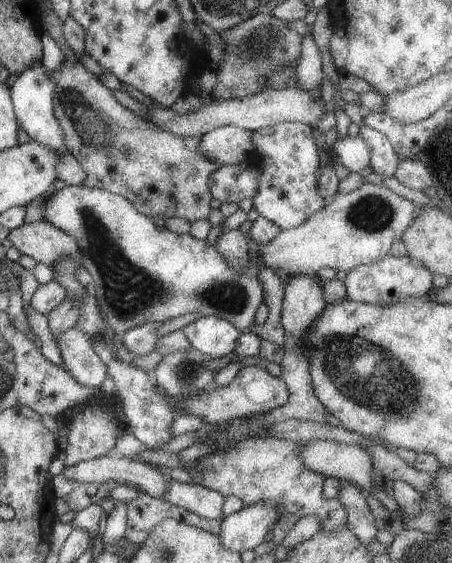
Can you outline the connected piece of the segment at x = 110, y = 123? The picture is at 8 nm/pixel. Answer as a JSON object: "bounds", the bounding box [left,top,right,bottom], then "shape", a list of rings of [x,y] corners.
{"bounds":[45,60,220,223],"shape":[[[64,60],[55,71],[45,71],[45,74],[55,82],[53,110],[63,128],[65,144],[87,174],[82,184],[84,187],[97,187],[124,196],[150,219],[159,215],[165,219],[177,216],[193,223],[195,220],[209,218],[212,194],[208,180],[211,172],[220,166],[217,166],[215,160],[199,154],[202,136],[175,136],[171,132],[159,130],[157,124],[147,122],[145,118],[121,105],[113,96],[113,91],[106,88],[81,63]]]}

